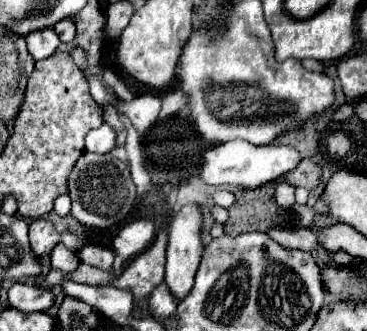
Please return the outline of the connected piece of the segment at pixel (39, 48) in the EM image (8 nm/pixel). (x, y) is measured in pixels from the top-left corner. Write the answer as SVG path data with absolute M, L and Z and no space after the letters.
M45 27L41 31L33 31L25 39L27 39L27 49L29 49L29 53L33 55L35 61L51 57L55 53L57 45L59 45L59 37L53 31L53 27Z

